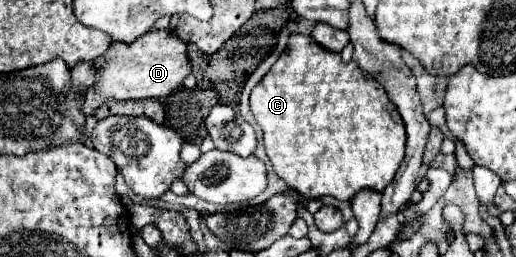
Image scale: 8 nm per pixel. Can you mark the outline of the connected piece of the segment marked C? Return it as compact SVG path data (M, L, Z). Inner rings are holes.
M292 33L284 53L252 89L250 109L264 131L266 155L280 179L306 199L332 195L350 201L358 191L372 189L382 193L394 179L404 159L406 131L394 103L390 103L382 85L366 75L354 61L342 63L340 55L322 51L308 35Z

